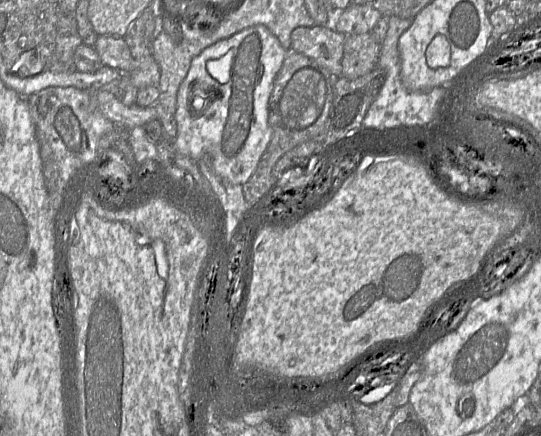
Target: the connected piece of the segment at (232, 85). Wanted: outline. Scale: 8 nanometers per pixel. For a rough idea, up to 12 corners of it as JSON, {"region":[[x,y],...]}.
{"region":[[266,26],[193,58],[175,150],[246,183],[285,54]]}

